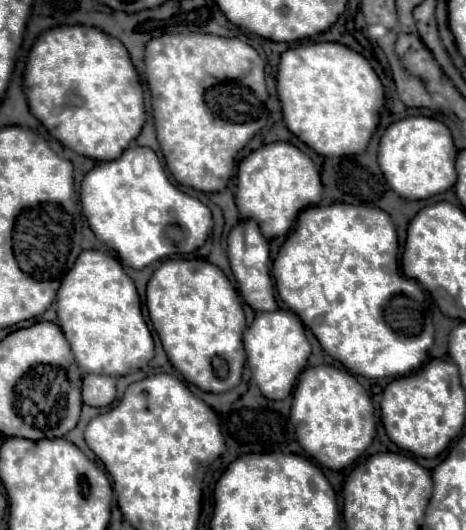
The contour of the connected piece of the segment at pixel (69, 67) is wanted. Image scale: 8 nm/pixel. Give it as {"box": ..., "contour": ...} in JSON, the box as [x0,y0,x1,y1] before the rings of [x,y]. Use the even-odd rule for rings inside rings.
{"box":[25,27,145,161],"contour":[[[59,27],[39,35],[35,41],[27,67],[25,67],[25,93],[29,99],[31,113],[47,127],[47,131],[65,147],[75,153],[97,159],[97,161],[113,161],[129,147],[133,139],[141,133],[145,123],[145,107],[143,107],[143,89],[139,77],[131,65],[129,53],[119,39],[107,39],[101,31],[93,27]]]}

